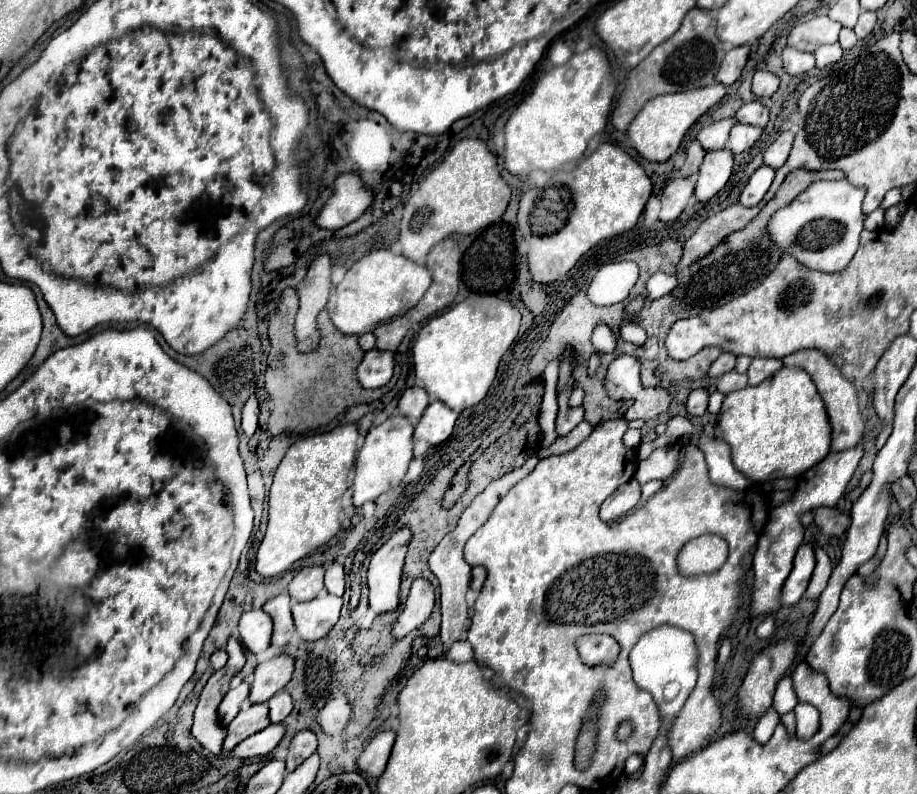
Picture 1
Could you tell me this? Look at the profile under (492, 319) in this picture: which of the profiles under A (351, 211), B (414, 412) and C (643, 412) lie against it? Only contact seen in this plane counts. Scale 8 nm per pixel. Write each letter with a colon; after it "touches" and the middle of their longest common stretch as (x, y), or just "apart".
A: apart
B: touches (424, 391)
C: apart

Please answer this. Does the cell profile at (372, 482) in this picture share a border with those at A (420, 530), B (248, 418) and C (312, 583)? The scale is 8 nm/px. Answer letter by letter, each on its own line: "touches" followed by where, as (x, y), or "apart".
A: apart
B: apart
C: apart

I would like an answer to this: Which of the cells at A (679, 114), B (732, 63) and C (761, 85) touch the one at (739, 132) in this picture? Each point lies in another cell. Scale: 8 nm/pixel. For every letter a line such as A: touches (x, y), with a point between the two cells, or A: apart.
A: apart
B: apart
C: apart

